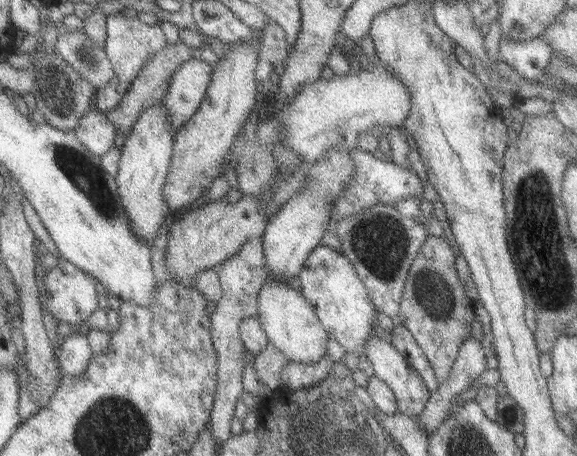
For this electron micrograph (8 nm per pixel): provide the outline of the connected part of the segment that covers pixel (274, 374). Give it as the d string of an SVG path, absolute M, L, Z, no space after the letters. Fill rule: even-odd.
M267 343L256 355L253 360L252 367L255 369L257 380L272 390L282 386L282 380L279 378L282 375L283 369L289 364L288 360L279 352L272 344Z

